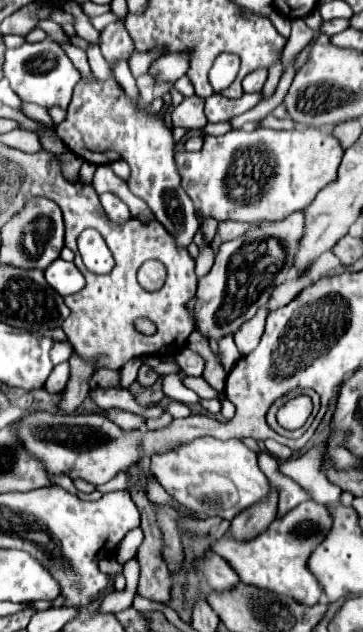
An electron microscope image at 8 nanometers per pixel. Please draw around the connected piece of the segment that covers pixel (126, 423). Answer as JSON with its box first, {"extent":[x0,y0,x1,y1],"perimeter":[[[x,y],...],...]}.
{"extent":[107,409,146,431],"perimeter":[[[110,409],[107,417],[126,431],[139,429],[146,421],[135,414],[120,409]]]}

